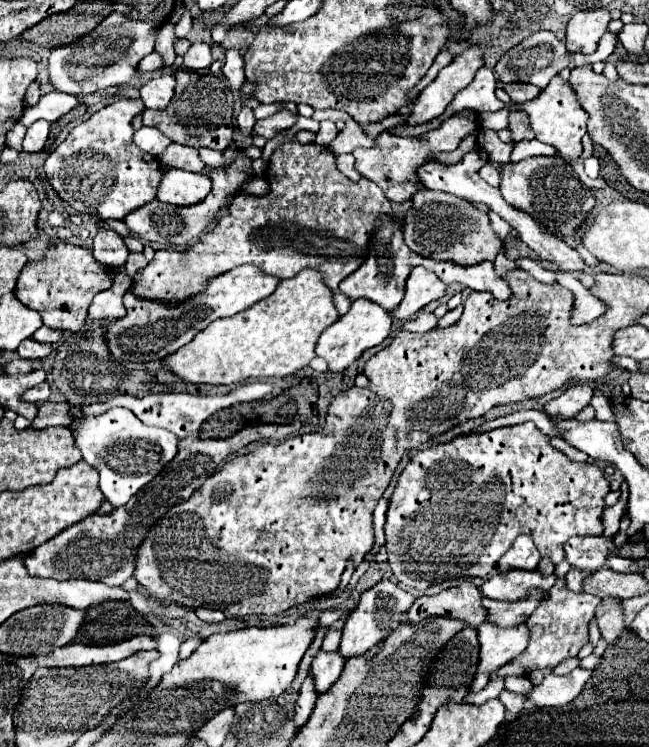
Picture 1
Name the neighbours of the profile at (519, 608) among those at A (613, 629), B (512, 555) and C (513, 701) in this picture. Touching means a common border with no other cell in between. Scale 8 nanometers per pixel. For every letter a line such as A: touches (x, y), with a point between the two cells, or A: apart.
A: apart
B: apart
C: apart

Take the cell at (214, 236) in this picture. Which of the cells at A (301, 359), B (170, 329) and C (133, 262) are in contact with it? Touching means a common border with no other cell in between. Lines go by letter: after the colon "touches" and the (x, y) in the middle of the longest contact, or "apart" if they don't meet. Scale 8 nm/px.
A: touches (316, 271)
B: touches (206, 284)
C: touches (139, 269)

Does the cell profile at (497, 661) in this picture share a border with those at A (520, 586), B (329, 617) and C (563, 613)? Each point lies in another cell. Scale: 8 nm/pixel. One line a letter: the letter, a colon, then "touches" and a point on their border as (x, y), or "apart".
A: apart
B: apart
C: touches (517, 655)

